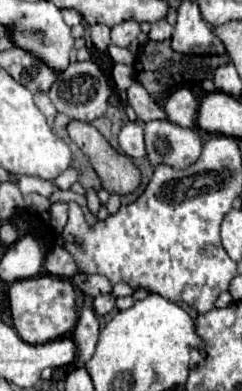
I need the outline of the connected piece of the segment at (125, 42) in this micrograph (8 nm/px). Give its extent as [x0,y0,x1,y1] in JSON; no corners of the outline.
[111,20,139,46]

